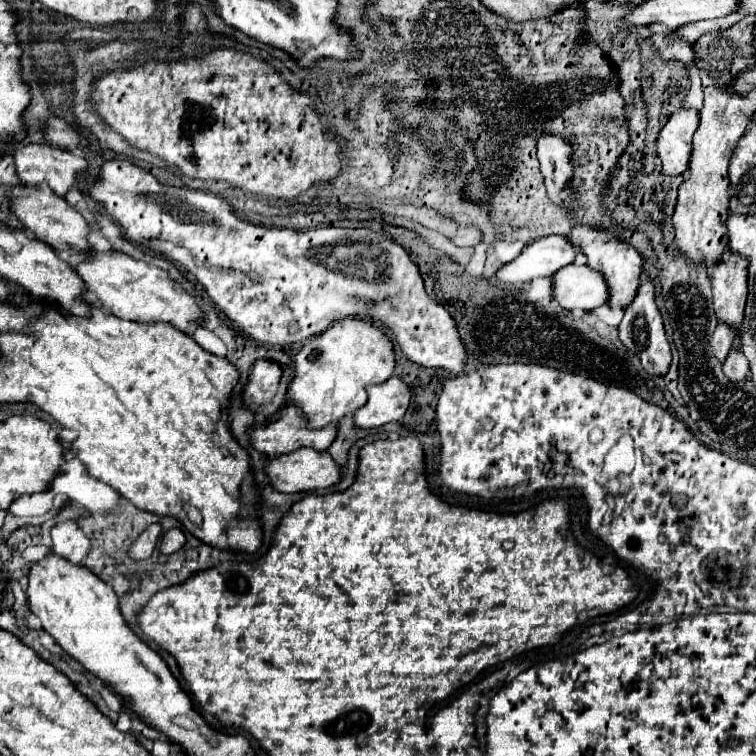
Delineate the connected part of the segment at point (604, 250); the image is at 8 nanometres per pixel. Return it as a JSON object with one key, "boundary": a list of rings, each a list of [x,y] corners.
{"boundary":[[[576,224],[568,236],[570,242],[576,242],[576,246],[580,246],[580,252],[586,256],[586,266],[590,270],[596,270],[604,276],[606,284],[608,284],[608,294],[610,294],[610,300],[608,300],[608,306],[610,308],[624,308],[624,306],[630,306],[632,304],[632,296],[636,296],[636,290],[640,286],[640,274],[642,274],[642,258],[640,254],[628,246],[626,242],[620,242],[618,238],[614,238],[612,234],[604,234],[604,232],[598,232],[590,226],[584,226],[584,224]]]}

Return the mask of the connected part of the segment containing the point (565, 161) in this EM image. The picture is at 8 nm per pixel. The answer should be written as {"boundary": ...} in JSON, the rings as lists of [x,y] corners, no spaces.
{"boundary":[[[540,136],[538,138],[538,160],[540,170],[546,178],[546,190],[552,202],[568,200],[568,180],[572,178],[572,148],[566,140],[558,136]]]}

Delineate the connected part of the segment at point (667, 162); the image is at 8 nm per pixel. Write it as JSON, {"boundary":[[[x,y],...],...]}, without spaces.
{"boundary":[[[676,110],[656,140],[656,152],[662,160],[662,174],[678,176],[688,170],[692,134],[698,128],[698,110]]]}

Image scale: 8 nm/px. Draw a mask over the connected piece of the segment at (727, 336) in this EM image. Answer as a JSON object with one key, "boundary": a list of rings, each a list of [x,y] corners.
{"boundary":[[[718,324],[718,328],[716,328],[714,334],[712,334],[712,352],[716,354],[716,358],[718,358],[720,362],[724,362],[724,358],[728,356],[732,338],[734,338],[734,330],[732,330],[730,326]]]}

